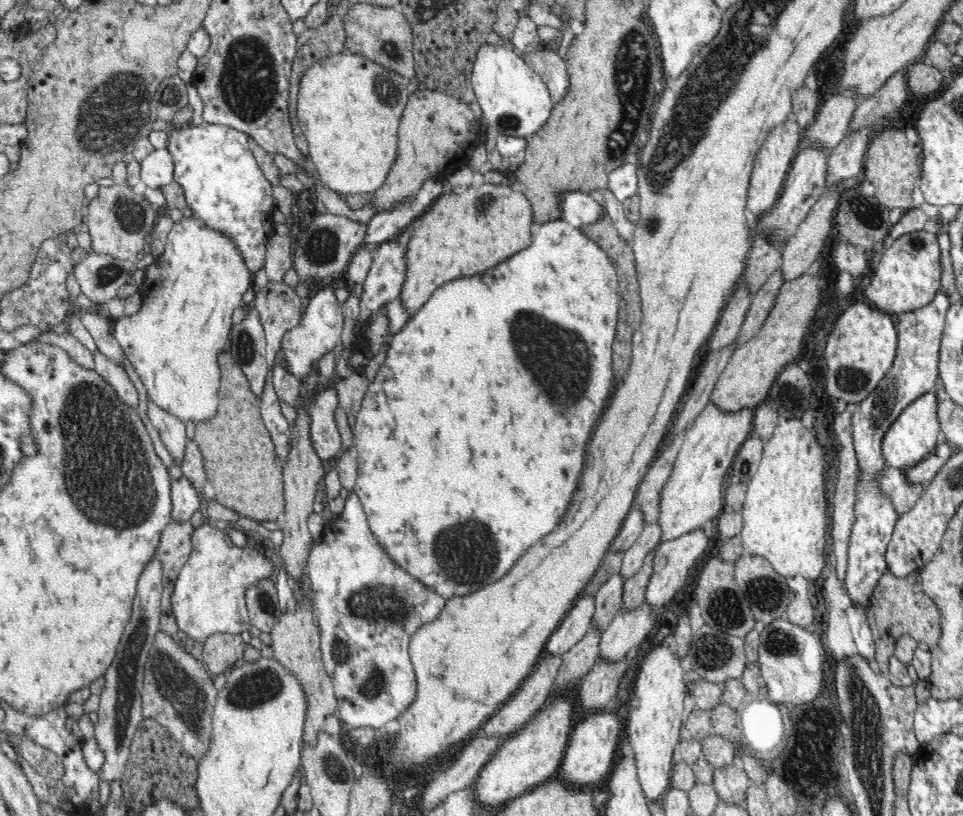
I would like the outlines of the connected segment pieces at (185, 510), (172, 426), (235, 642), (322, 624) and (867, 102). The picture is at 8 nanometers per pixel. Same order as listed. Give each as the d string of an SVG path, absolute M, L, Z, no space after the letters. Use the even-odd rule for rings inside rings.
M184 475L171 481L171 520L190 522L194 512L202 509L203 499L197 495L196 489Z
M148 399L147 415L152 426L158 431L166 450L172 454L178 466L181 466L185 458L187 439L184 422L168 411L160 409L150 399Z
M216 632L203 643L201 662L213 677L226 674L234 666L243 662L246 644L240 634Z
M354 489L350 490L350 492L344 492L343 495L346 498L343 513L326 526L326 533L322 536L322 540L318 543L313 543L312 548L310 548L310 554L308 554L306 566L308 568L308 580L310 580L310 586L312 586L312 597L310 599L313 603L313 609L317 616L317 625L321 634L321 655L323 658L323 665L332 681L332 685L334 685L334 694L336 695L338 705L337 709L340 711L338 718L340 718L342 722L345 722L348 725L348 728L382 728L382 726L385 726L390 720L394 720L394 718L397 719L415 699L417 682L415 679L415 670L413 669L413 664L409 657L409 642L411 636L421 626L432 623L434 620L438 619L447 600L429 586L422 584L421 580L414 578L401 566L398 566L391 559L391 556L388 556L387 552L383 551L383 548L378 544L374 533L370 530L365 510Z
M906 70L898 71L888 78L873 95L861 101L852 116L847 134L872 126L872 123L881 116L900 109L905 104L908 94L910 89L906 83Z

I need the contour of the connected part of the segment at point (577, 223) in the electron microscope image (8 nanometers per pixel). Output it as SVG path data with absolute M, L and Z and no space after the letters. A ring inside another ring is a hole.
M562 190L558 194L558 201L562 205L562 220L576 228L580 228L584 224L594 224L606 213L603 205L583 192Z

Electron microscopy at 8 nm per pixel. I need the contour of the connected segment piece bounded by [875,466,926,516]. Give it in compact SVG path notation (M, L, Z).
M888 466L882 473L877 475L875 480L880 485L880 491L886 493L890 497L890 501L894 503L898 516L908 512L926 490L926 483L910 485L910 483L906 483L907 476L904 472L896 471Z

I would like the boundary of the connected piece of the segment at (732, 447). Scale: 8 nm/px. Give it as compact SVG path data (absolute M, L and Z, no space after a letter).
M708 404L687 428L686 438L675 459L673 474L664 484L660 494L660 544L677 539L718 517L722 510L722 492L728 470L733 466L738 450L751 436L754 408L742 408L740 412L726 413Z

